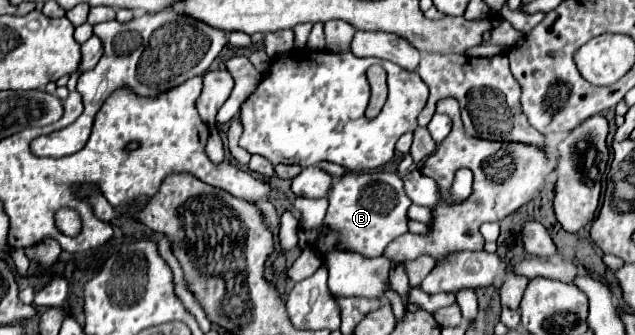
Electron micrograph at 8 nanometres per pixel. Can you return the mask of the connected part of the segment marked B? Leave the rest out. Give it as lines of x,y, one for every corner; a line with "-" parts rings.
348,172
342,176
334,186
334,192
330,190
330,208
326,218
322,220
318,228
318,238
314,242
314,250
318,252
320,258
324,258
328,252
340,250
340,252
358,252
362,256
382,256
386,246
408,232
408,208
410,208
410,198
404,192
404,182
392,172

